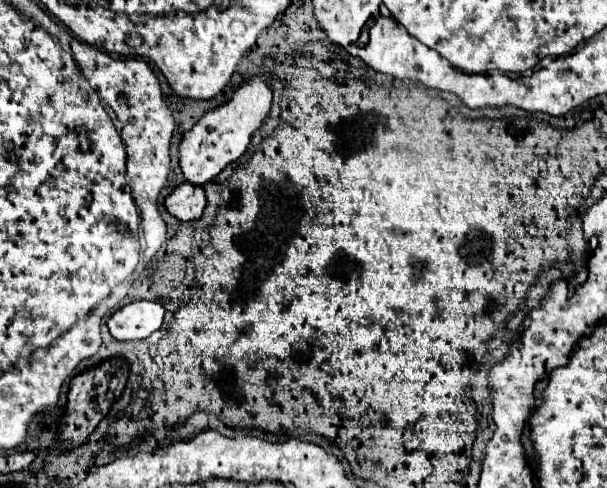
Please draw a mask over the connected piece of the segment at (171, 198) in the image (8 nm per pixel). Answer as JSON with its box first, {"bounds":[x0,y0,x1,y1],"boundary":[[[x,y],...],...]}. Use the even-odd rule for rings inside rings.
{"bounds":[166,183,206,221],"boundary":[[[180,183],[168,197],[166,207],[172,215],[176,215],[180,221],[192,221],[200,219],[206,207],[206,193],[204,187],[192,185],[192,183]]]}

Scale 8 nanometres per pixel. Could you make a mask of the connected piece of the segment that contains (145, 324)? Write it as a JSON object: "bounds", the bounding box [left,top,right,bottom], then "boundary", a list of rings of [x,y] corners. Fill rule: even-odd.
{"bounds":[108,301,166,341],"boundary":[[[132,301],[108,319],[108,329],[118,341],[146,339],[162,327],[164,313],[166,309],[160,301]]]}

